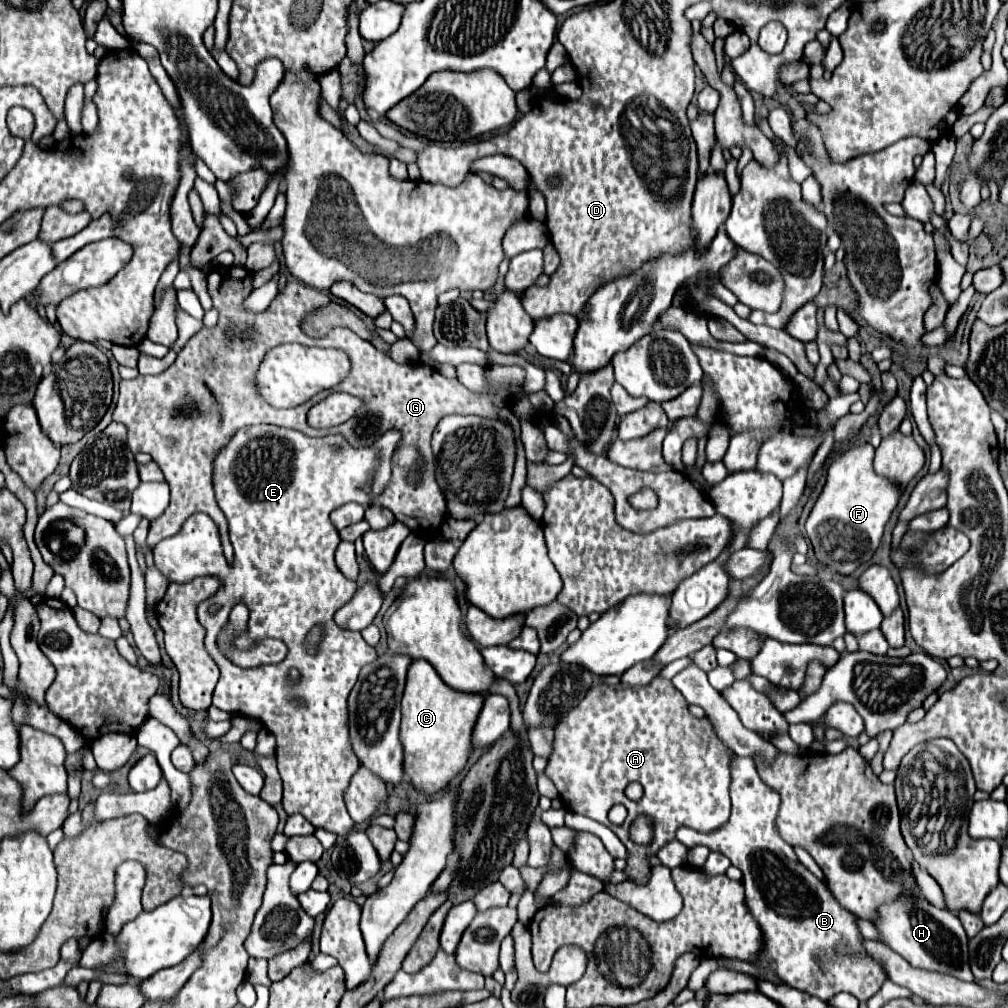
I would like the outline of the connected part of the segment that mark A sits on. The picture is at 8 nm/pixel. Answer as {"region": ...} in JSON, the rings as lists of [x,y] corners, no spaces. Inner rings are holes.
{"region":[[[654,677],[646,687],[626,687],[620,683],[618,687],[596,685],[592,687],[586,697],[556,725],[554,729],[554,753],[548,759],[546,775],[554,781],[560,799],[564,801],[566,809],[586,815],[608,829],[612,829],[618,839],[626,845],[630,857],[626,873],[630,879],[644,883],[650,875],[648,857],[654,855],[660,847],[674,839],[676,829],[680,825],[692,827],[700,833],[712,833],[720,829],[730,815],[730,765],[732,765],[732,749],[726,747],[722,739],[718,739],[714,725],[708,717],[694,717],[688,711],[686,699],[678,693],[672,681],[664,681]],[[638,781],[644,787],[644,795],[640,801],[630,801],[624,795],[626,785]],[[622,803],[628,809],[626,821],[618,827],[608,821],[608,811],[612,805]],[[646,815],[652,821],[654,833],[650,843],[640,845],[630,839],[630,827],[634,821]]]}

